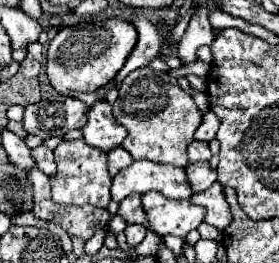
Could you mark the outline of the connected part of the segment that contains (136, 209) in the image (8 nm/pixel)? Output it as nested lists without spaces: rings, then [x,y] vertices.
[[[131,194],[129,198],[125,198],[121,202],[119,214],[129,222],[129,224],[143,224],[147,230],[151,230],[147,226],[147,216],[143,214],[143,204],[141,204],[141,194]]]

